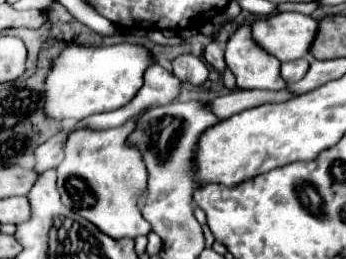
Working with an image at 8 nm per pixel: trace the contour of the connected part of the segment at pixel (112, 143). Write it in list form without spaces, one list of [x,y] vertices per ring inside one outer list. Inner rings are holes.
[[[131,118],[115,130],[79,128],[69,132],[63,142],[65,158],[57,166],[57,188],[61,202],[113,238],[147,236],[151,230],[137,206],[137,200],[147,190],[147,168],[143,166],[143,156],[135,150],[135,144],[127,142],[131,130],[135,130],[135,122],[137,118]]]

